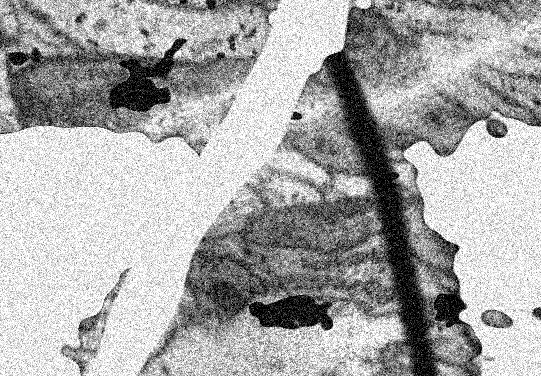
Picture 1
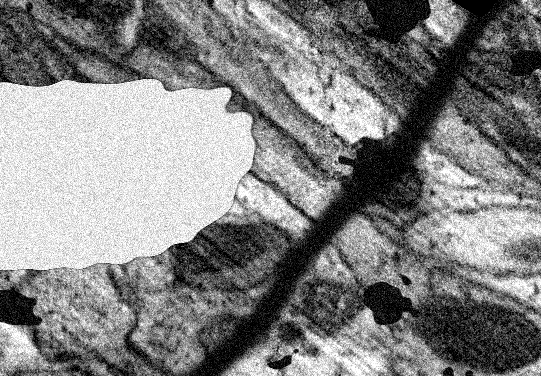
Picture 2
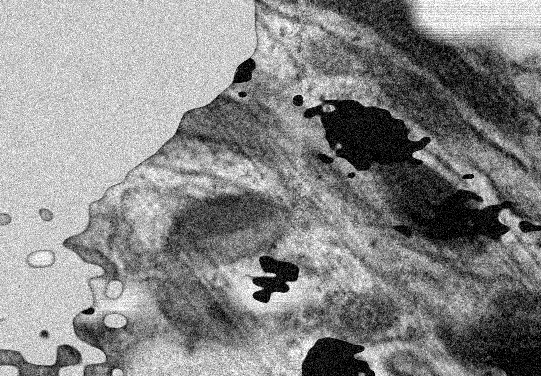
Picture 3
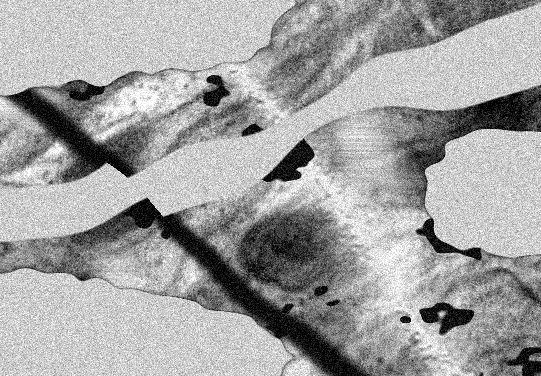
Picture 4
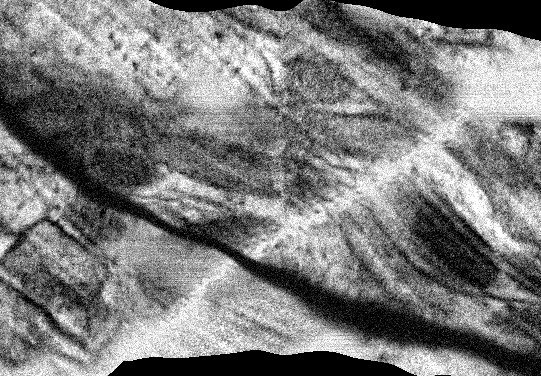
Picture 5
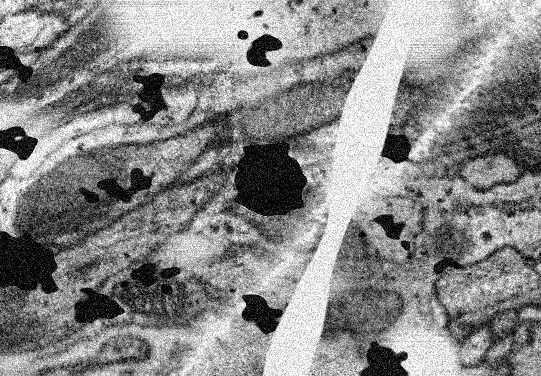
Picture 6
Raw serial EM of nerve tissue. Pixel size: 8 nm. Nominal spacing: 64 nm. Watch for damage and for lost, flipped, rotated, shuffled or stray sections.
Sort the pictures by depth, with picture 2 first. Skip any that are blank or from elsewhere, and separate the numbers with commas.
2, 4, 3, 6, 5, 1

